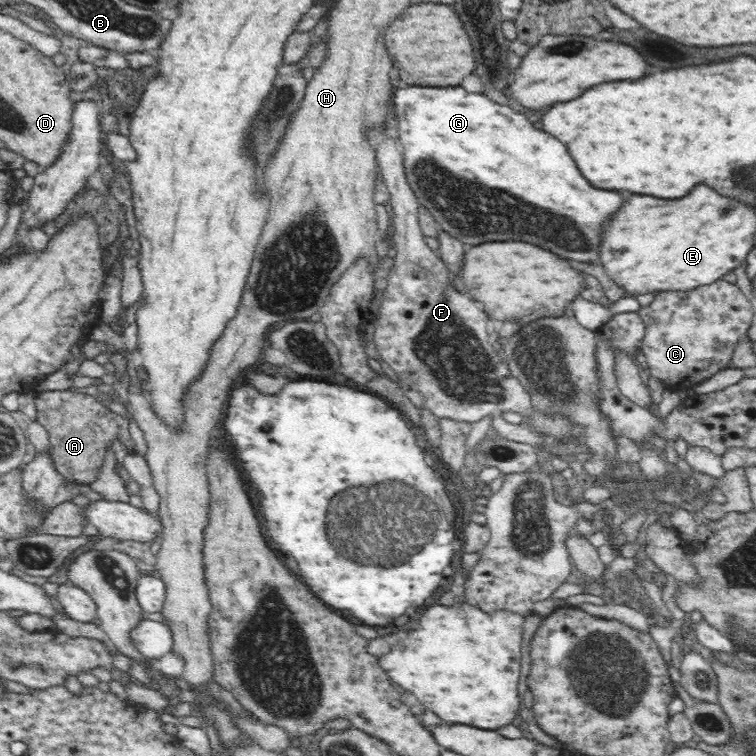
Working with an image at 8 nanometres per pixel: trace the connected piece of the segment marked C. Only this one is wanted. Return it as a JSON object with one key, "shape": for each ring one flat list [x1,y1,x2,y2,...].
{"shape":[[724,279,690,292,658,292,650,306,640,310,645,336,640,350,649,365,649,373,670,390,692,388,718,372,730,368,734,351,753,320,750,301,737,284]]}

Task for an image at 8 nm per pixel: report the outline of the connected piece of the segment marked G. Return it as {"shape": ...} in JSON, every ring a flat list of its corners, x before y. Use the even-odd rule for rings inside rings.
{"shape":[[410,86,404,90,398,90,394,96,393,110,396,110,398,138,400,144,404,148,404,168,408,170,408,183,418,194,417,200,420,205,425,206,435,218,440,228,444,229,458,240,466,242,466,244,482,244,482,242,508,242,508,240,518,240,518,242,530,242,534,246,542,246,562,258,570,258,570,260,580,260,580,262,598,263,600,238,598,238,598,228,602,224,602,220,606,220,608,214,616,212,622,206,622,196,620,192,614,190,598,190,594,186,590,186,590,182,586,182,586,178,582,178,582,172,578,170,574,158,570,158,570,152,566,150,566,146,562,142,558,142,558,138,550,138,550,134,546,134,544,130,540,130,538,126,532,124,524,114,518,112,518,108,514,108,511,104,496,104,488,98,484,98,482,94,470,94,460,86,452,86,452,88,420,88,420,86],[478,192,486,192,486,200,482,196,478,196]]}

